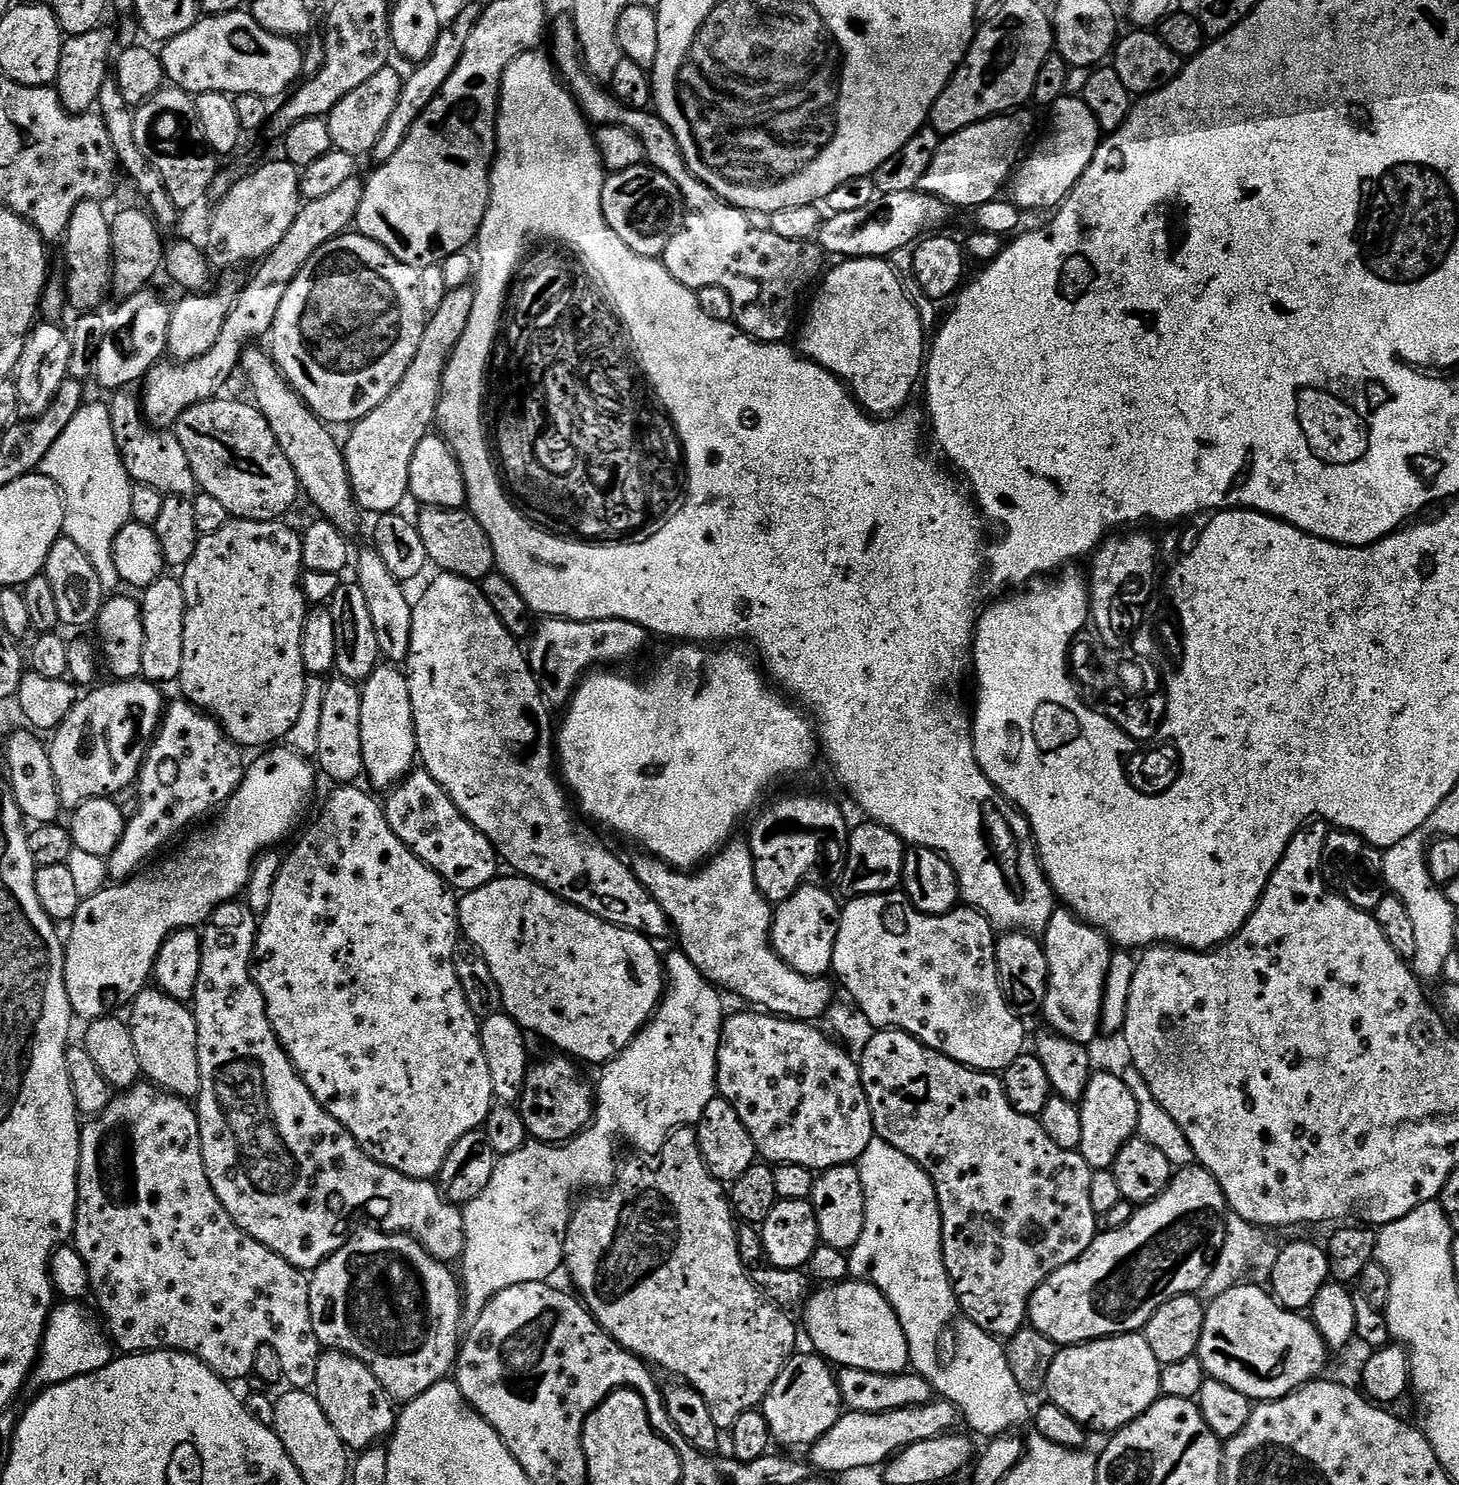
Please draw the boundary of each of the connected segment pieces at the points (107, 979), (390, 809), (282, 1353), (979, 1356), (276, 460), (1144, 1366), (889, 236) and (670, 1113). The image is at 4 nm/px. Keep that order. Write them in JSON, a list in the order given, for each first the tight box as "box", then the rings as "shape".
[{"box":[63,748,314,1018],"shape":[[[275,748],[261,751],[257,755],[261,756],[249,768],[247,765],[243,769],[235,791],[226,800],[228,809],[221,814],[220,821],[205,832],[194,833],[189,838],[184,853],[177,860],[165,862],[160,876],[133,875],[123,882],[116,882],[120,884],[113,888],[105,886],[77,903],[76,911],[72,913],[67,925],[68,941],[64,944],[63,995],[66,997],[66,1004],[78,1015],[88,1016],[87,1018],[107,1017],[111,1013],[108,1011],[123,998],[124,992],[131,993],[137,987],[140,967],[143,964],[151,965],[155,961],[165,939],[177,930],[192,930],[203,925],[209,919],[208,911],[211,908],[219,909],[225,902],[236,898],[239,892],[241,895],[242,885],[249,871],[248,863],[262,848],[278,843],[291,830],[292,823],[299,818],[300,811],[312,792],[314,768],[298,753],[291,752],[288,748]]]},{"box":[382,770,497,893],"shape":[[[423,770],[409,771],[408,775],[387,793],[387,796],[388,801],[383,801],[382,811],[386,822],[390,826],[390,830],[394,830],[396,837],[427,868],[437,872],[444,879],[445,884],[453,889],[460,888],[459,891],[461,893],[473,892],[475,888],[480,888],[483,884],[489,884],[497,875],[496,868],[492,865],[494,849],[489,844],[488,839],[458,811],[451,798],[441,790],[438,782],[434,782],[434,778],[430,778],[428,772]]]},{"box":[71,1082,318,1389],"shape":[[[137,1082],[116,1094],[116,1097],[92,1121],[87,1121],[83,1128],[86,1134],[78,1134],[78,1159],[74,1164],[76,1225],[72,1228],[71,1243],[84,1263],[90,1296],[96,1299],[96,1304],[100,1307],[99,1315],[108,1319],[106,1332],[111,1343],[117,1349],[120,1347],[119,1351],[124,1354],[171,1350],[185,1352],[187,1356],[197,1356],[211,1372],[216,1373],[225,1382],[233,1382],[232,1380],[238,1379],[239,1376],[251,1373],[258,1349],[267,1346],[278,1358],[283,1379],[288,1379],[293,1389],[311,1389],[316,1378],[318,1345],[316,1336],[312,1333],[312,1322],[308,1318],[308,1293],[305,1281],[300,1281],[301,1269],[247,1236],[218,1202],[214,1190],[208,1185],[204,1166],[200,1163],[197,1149],[194,1147],[194,1133],[198,1125],[193,1105],[189,1101],[187,1104],[179,1095],[163,1091],[151,1083]]]},{"box":[847,1138,1028,1438],"shape":[[[872,1138],[867,1141],[859,1149],[858,1163],[855,1165],[856,1173],[860,1175],[860,1189],[864,1195],[864,1225],[860,1228],[860,1237],[856,1239],[855,1246],[847,1253],[848,1271],[857,1280],[867,1280],[873,1284],[879,1292],[886,1298],[886,1302],[890,1302],[890,1306],[894,1310],[894,1314],[900,1323],[901,1330],[904,1332],[905,1342],[908,1347],[908,1362],[911,1371],[915,1375],[921,1376],[924,1380],[932,1383],[933,1393],[941,1400],[949,1400],[955,1406],[957,1413],[969,1424],[970,1427],[980,1427],[988,1438],[997,1437],[999,1434],[1007,1433],[1010,1428],[1014,1427],[1024,1415],[1027,1414],[1028,1408],[1024,1405],[1025,1393],[1018,1386],[1013,1375],[1010,1374],[1010,1368],[1006,1362],[1004,1347],[997,1337],[987,1333],[984,1329],[975,1324],[974,1321],[967,1318],[960,1318],[956,1324],[956,1336],[952,1336],[952,1319],[958,1316],[958,1305],[956,1295],[952,1289],[952,1284],[948,1281],[946,1274],[946,1266],[944,1265],[944,1255],[940,1249],[940,1229],[938,1227],[938,1209],[936,1206],[936,1191],[932,1185],[932,1180],[925,1174],[919,1166],[910,1158],[906,1158],[906,1154],[902,1154],[902,1150],[894,1150],[894,1146],[890,1146],[884,1140]]]},{"box":[174,399,298,520],"shape":[[[220,399],[194,404],[174,420],[174,435],[186,454],[195,487],[200,492],[210,494],[210,498],[218,498],[218,502],[226,506],[229,517],[237,520],[276,520],[298,497],[298,485],[292,467],[276,445],[274,434],[255,403],[243,404],[240,400]]]},{"box":[1042,1334,1161,1434],"shape":[[[1142,1334],[1103,1336],[1100,1340],[1061,1347],[1049,1359],[1042,1384],[1048,1387],[1047,1399],[1058,1410],[1066,1410],[1074,1422],[1086,1430],[1097,1428],[1103,1434],[1111,1434],[1137,1420],[1160,1399],[1161,1367]]]},{"box":[812,188,951,258],"shape":[[[918,188],[886,192],[874,196],[857,210],[823,217],[813,230],[812,240],[825,255],[832,254],[835,258],[886,258],[898,248],[909,247],[924,233],[937,229],[934,227],[942,225],[950,212],[951,207],[944,200]]]},{"box":[458,959,721,1306],"shape":[[[681,959],[679,963],[680,965],[676,968],[676,977],[674,977],[672,981],[671,979],[667,981],[666,991],[663,993],[662,999],[657,1003],[647,1023],[637,1031],[636,1035],[633,1036],[611,1060],[607,1061],[607,1063],[599,1069],[599,1072],[601,1071],[600,1081],[597,1082],[596,1088],[594,1084],[594,1111],[587,1127],[563,1142],[528,1142],[525,1143],[524,1147],[518,1148],[505,1156],[500,1156],[499,1159],[493,1163],[488,1179],[479,1191],[463,1205],[464,1255],[462,1257],[462,1263],[459,1265],[459,1267],[461,1266],[460,1272],[458,1268],[458,1276],[462,1281],[463,1295],[466,1297],[466,1300],[466,1295],[468,1295],[470,1303],[476,1304],[475,1306],[483,1306],[487,1304],[490,1297],[496,1296],[502,1290],[506,1290],[510,1286],[547,1281],[549,1279],[548,1275],[550,1275],[556,1267],[559,1269],[562,1264],[562,1236],[560,1231],[565,1227],[566,1221],[570,1216],[570,1205],[573,1203],[572,1192],[578,1191],[579,1188],[592,1188],[595,1184],[604,1186],[613,1179],[618,1167],[618,1159],[616,1160],[616,1143],[618,1143],[620,1139],[624,1139],[626,1143],[633,1144],[636,1148],[659,1149],[669,1133],[681,1126],[687,1125],[689,1122],[695,1121],[697,1117],[699,1117],[702,1109],[717,1095],[716,1058],[714,1055],[714,1032],[712,1036],[712,1023],[715,1022],[716,1015],[720,1012],[721,993],[717,991],[713,985],[708,983],[708,979],[703,976],[690,961]]]}]

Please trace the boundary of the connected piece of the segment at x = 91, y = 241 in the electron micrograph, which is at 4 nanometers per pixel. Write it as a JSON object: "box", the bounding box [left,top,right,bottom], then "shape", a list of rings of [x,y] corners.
{"box":[62,200,112,310],"shape":[[[82,200],[74,206],[62,237],[64,264],[68,267],[66,300],[76,310],[94,310],[104,300],[104,291],[110,288],[110,259],[112,256],[112,232],[109,213],[100,209],[94,200]]]}

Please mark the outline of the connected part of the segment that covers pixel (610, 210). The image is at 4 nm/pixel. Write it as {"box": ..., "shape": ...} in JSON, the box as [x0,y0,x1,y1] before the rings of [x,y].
{"box":[600,163,677,257],"shape":[[[647,163],[608,172],[600,187],[600,206],[606,226],[614,230],[614,234],[626,247],[643,256],[655,257],[661,251],[662,237],[669,231],[668,219],[672,216],[672,203],[677,203],[677,200],[674,182],[670,182],[666,174]]]}

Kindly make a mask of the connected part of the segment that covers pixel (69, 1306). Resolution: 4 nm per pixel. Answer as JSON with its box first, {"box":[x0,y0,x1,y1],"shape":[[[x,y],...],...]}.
{"box":[34,1303,114,1386],"shape":[[[60,1303],[62,1304],[58,1305],[49,1316],[47,1313],[46,1323],[42,1328],[44,1341],[41,1344],[39,1341],[38,1344],[38,1359],[34,1364],[34,1376],[36,1372],[36,1380],[40,1386],[61,1384],[75,1376],[90,1374],[94,1370],[107,1366],[108,1361],[114,1356],[109,1337],[102,1331],[101,1325],[100,1328],[96,1325],[97,1317],[95,1315],[92,1317],[83,1308],[83,1303]]]}

